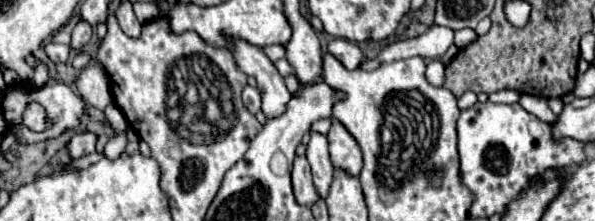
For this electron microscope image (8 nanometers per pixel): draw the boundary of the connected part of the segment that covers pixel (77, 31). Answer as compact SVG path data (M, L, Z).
M79 21L71 33L71 47L81 51L83 45L91 39L91 33L93 33L93 27L87 21Z

